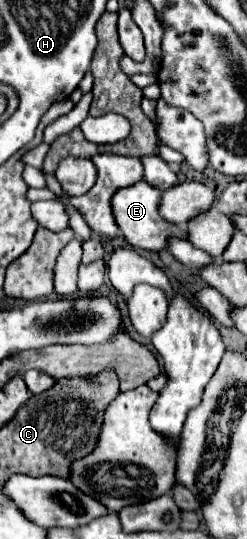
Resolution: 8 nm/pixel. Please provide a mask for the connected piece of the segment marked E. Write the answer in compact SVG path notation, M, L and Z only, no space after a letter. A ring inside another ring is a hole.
M140 180L128 188L120 188L114 196L112 196L112 214L116 220L116 226L122 230L126 242L132 248L140 248L140 250L152 250L158 252L162 248L166 248L166 238L168 236L182 236L186 238L186 232L182 232L176 224L166 222L160 214L158 214L158 200L160 200L160 190L152 188L148 182Z

